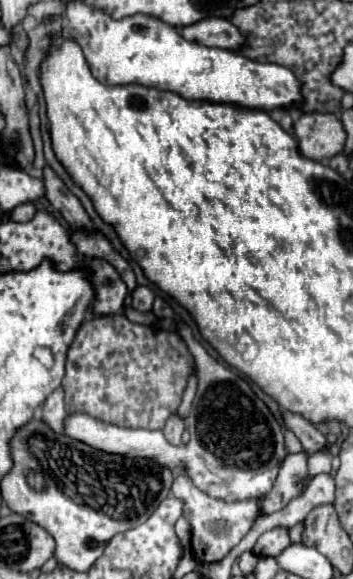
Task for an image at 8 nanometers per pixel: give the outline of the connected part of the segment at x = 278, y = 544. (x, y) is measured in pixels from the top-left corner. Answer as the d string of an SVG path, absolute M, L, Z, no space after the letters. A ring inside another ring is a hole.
M273 528L259 536L253 554L255 556L279 556L289 546L289 530L285 528Z

